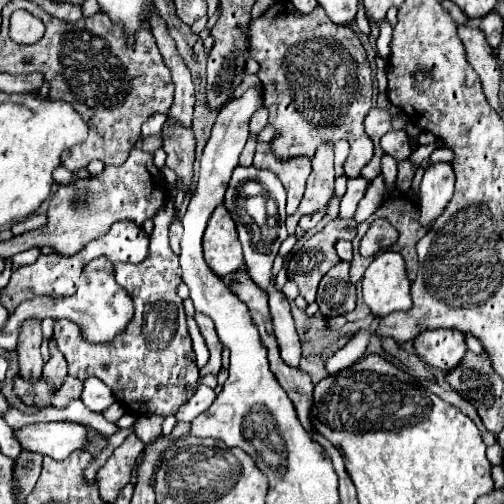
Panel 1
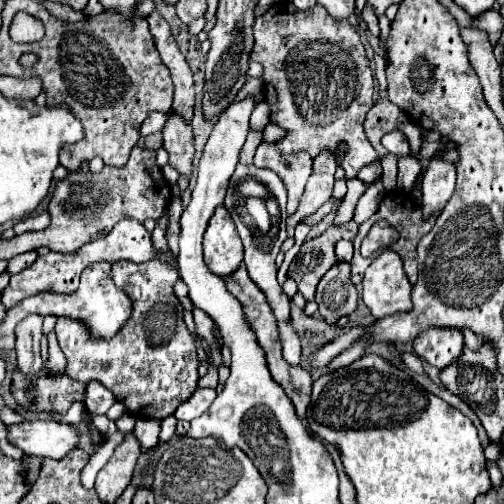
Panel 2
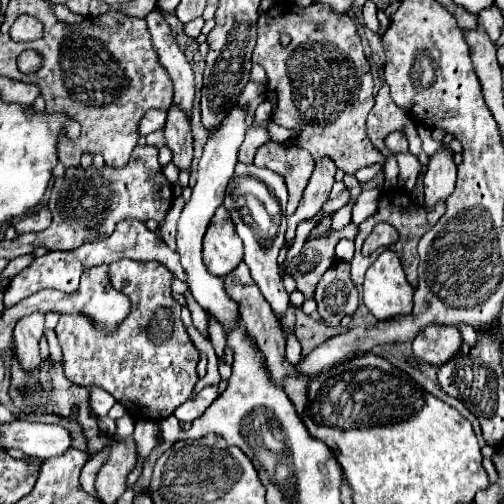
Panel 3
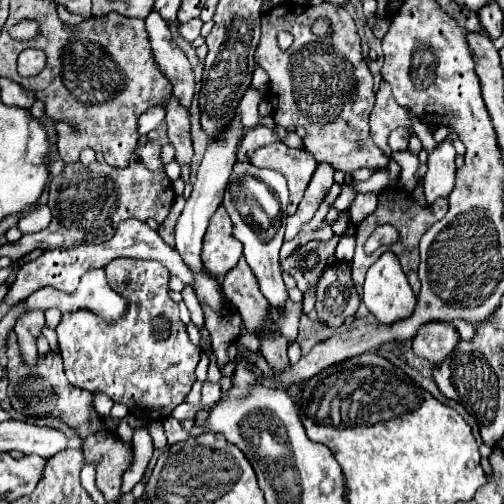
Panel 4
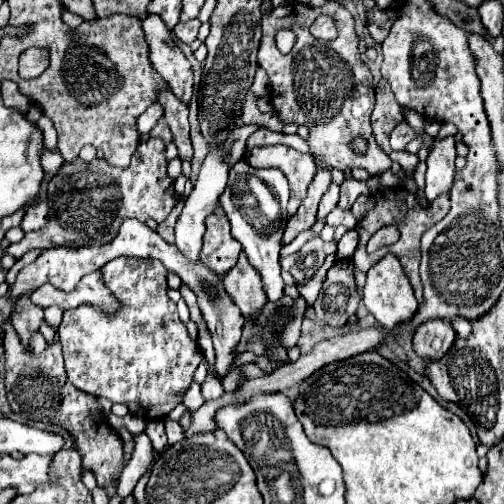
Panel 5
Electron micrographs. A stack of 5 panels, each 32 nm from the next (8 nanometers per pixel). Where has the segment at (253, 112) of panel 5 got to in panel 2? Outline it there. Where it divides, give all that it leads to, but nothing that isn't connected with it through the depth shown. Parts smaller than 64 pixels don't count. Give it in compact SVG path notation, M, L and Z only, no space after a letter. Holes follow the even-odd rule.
M247 77L246 85L244 85L237 93L236 100L243 100L246 96L252 94L256 100L256 104L264 100L264 85L262 80L254 77Z

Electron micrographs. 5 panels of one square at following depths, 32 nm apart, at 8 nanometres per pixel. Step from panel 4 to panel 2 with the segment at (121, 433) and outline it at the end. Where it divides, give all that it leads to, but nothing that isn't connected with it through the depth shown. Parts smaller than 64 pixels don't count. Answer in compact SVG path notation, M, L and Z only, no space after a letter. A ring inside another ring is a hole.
M128 413L124 414L120 419L115 421L117 429L124 433L124 434L130 434L134 430L136 417L132 416Z

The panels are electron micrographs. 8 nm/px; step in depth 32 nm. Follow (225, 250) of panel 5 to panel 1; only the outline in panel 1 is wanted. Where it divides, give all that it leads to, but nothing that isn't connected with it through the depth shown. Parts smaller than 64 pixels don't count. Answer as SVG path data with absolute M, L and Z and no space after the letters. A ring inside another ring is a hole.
M220 204L208 220L208 228L204 232L204 260L220 278L234 274L244 264L236 224L224 204Z

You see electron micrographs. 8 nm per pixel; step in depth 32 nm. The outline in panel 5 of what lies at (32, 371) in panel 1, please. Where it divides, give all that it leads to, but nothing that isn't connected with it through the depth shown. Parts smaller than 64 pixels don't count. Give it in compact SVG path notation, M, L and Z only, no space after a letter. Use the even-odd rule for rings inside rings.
M22 296L20 300L16 300L12 312L14 312L12 326L18 332L20 342L24 344L26 352L32 354L30 340L32 340L34 334L38 334L40 324L44 322L44 312L42 312L42 308L36 308L34 304L28 304L28 296Z

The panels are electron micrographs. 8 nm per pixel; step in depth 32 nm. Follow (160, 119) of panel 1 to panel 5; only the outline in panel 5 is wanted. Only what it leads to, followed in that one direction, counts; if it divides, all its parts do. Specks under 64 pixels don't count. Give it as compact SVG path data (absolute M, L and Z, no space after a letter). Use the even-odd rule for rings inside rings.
M152 104L144 114L140 114L140 118L138 118L138 132L140 134L148 134L158 124L158 120L162 116L164 116L164 108L160 104Z

